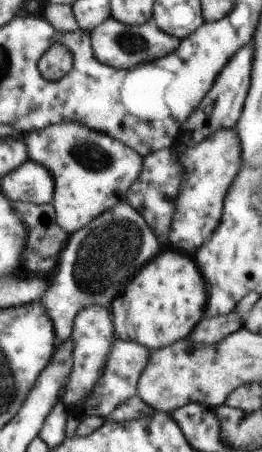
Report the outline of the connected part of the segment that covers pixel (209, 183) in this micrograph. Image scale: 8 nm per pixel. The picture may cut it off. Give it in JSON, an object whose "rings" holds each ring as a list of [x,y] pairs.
{"rings":[[[218,131],[192,149],[180,149],[178,157],[186,169],[186,177],[168,235],[170,243],[176,249],[192,253],[198,251],[209,240],[208,237],[220,223],[224,195],[232,179],[240,171],[240,155],[242,155],[242,147],[240,147],[240,139],[236,137],[236,131]]]}

